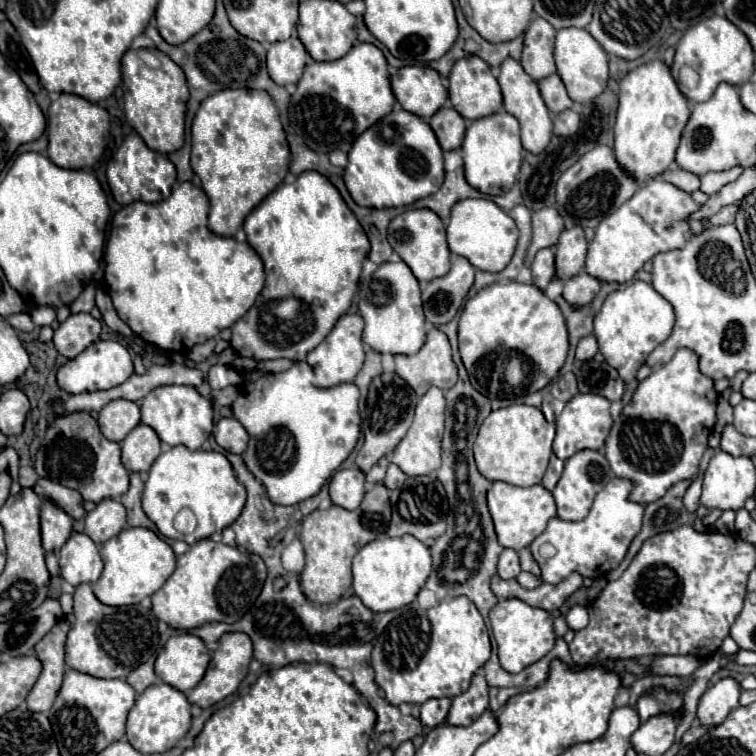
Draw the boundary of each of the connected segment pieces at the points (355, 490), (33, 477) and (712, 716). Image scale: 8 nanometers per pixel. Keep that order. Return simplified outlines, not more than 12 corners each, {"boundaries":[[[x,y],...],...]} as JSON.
{"boundaries":[[[358,468],[334,472],[330,498],[336,506],[356,510],[364,496]],[[20,466],[18,482],[22,488],[32,488],[38,474],[32,466]],[[722,678],[702,694],[696,718],[718,726],[738,706],[740,684]]]}

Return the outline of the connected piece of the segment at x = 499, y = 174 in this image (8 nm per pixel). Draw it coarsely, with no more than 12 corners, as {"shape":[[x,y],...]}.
{"shape":[[500,110],[464,134],[466,180],[508,192],[522,162],[518,120]]}

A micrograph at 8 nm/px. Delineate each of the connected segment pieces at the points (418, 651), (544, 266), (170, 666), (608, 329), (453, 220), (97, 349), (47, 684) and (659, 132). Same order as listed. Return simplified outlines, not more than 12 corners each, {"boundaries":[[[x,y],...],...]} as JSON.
{"boundaries":[[[406,606],[372,668],[398,706],[454,698],[490,658],[478,608]],[[544,248],[532,262],[532,284],[544,290],[554,278],[554,252]],[[172,636],[154,672],[180,692],[194,688],[210,662],[204,642]],[[634,280],[594,318],[606,362],[630,384],[670,336],[672,304]],[[486,198],[456,202],[450,252],[484,272],[504,270],[514,220]],[[98,340],[56,372],[64,392],[110,390],[134,374],[118,342]],[[62,618],[34,646],[42,674],[30,690],[30,712],[48,712],[62,684]],[[662,60],[620,80],[614,154],[636,180],[674,164],[688,100]]]}

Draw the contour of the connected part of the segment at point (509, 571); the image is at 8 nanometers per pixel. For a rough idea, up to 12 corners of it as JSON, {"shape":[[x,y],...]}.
{"shape":[[504,548],[498,576],[512,580],[520,574],[518,552]]}

